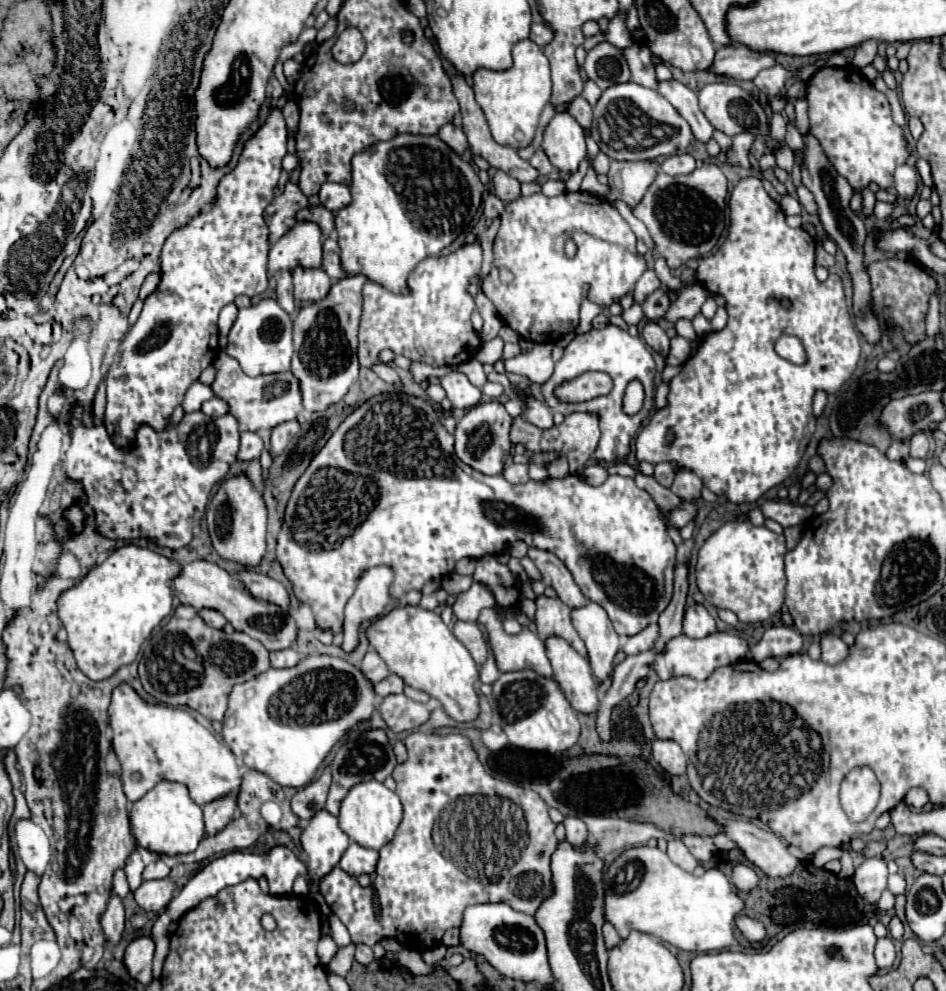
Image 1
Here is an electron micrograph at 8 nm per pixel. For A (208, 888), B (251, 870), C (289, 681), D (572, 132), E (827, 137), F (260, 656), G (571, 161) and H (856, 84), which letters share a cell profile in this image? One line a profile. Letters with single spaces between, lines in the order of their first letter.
A B
C
D G
E H
F

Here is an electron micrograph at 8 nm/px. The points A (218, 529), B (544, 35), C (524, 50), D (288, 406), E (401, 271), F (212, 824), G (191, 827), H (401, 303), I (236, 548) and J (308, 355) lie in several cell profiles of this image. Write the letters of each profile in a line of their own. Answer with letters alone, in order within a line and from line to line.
A I
B
C
D
E
F
G
H
J

